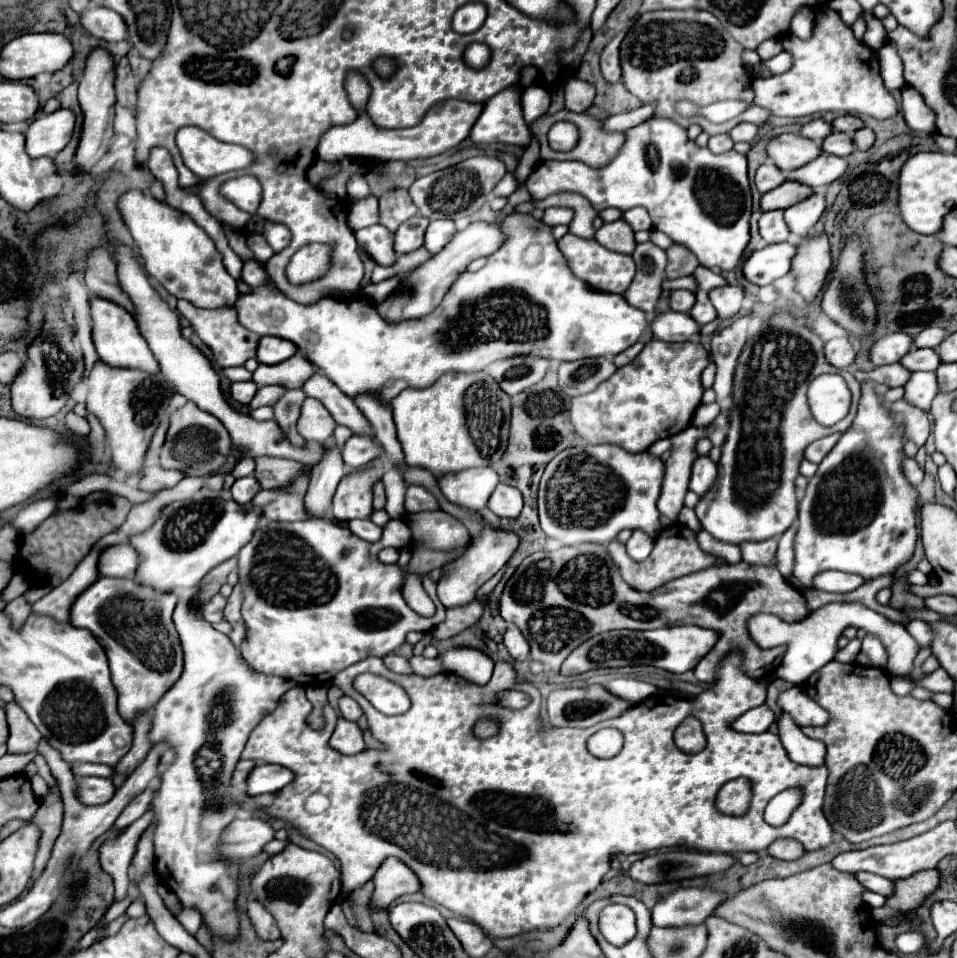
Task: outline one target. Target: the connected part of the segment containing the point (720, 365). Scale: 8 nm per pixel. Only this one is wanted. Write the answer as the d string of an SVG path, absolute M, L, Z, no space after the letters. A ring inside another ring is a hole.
M747 316L735 318L735 322L725 326L721 332L713 334L713 338L711 338L711 358L717 364L717 376L715 376L715 384L713 384L717 402L723 402L733 392L737 358L743 352L743 346L749 338L747 324L749 324Z

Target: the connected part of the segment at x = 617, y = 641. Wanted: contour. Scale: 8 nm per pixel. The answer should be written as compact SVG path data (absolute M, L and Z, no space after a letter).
M667 626L659 630L647 630L647 632L609 630L577 646L573 654L565 658L563 666L567 666L567 676L581 674L593 668L619 668L619 666L637 666L637 664L649 664L673 674L683 674L697 666L697 662L713 648L715 640L717 634L713 634L713 630L705 630L699 626Z

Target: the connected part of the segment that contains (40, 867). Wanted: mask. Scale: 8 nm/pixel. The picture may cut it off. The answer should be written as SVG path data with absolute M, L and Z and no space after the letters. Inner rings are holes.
M59 786L49 788L49 794L41 800L41 806L39 806L39 810L37 810L37 814L31 822L41 830L39 850L37 850L35 868L33 868L33 876L31 876L33 880L37 880L37 876L41 876L41 872L45 870L45 866L51 858L51 850L53 850L53 844L55 844L57 836L61 834L63 800L61 800Z

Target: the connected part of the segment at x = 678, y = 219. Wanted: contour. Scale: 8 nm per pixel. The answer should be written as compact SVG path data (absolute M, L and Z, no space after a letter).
M651 116L627 130L627 140L621 146L621 152L603 168L591 168L585 162L557 162L543 160L531 172L525 182L531 198L543 200L551 194L559 192L575 192L591 202L591 206L601 212L605 208L629 210L633 206L645 206L651 214L655 230L667 234L673 242L687 246L705 268L721 268L733 270L743 256L743 250L749 242L749 216L751 216L751 190L747 180L747 156L737 150L729 150L723 154L713 154L709 148L697 146L689 140L687 130L669 118Z

